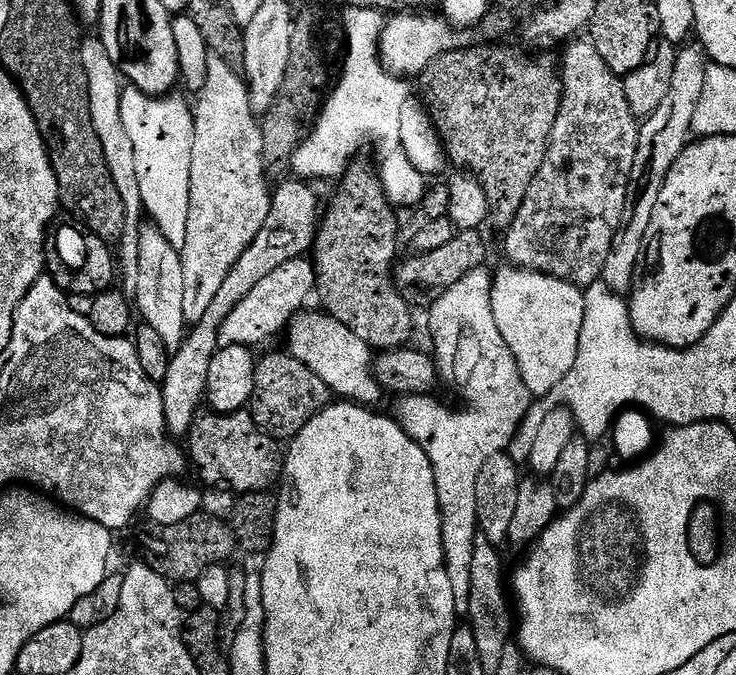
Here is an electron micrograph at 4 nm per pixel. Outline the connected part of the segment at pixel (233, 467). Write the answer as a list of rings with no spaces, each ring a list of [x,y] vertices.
[[[203,414],[197,415],[192,421],[186,435],[188,442],[188,456],[196,467],[196,476],[208,488],[217,488],[220,492],[236,492],[235,494],[260,494],[268,488],[278,476],[278,460],[272,457],[272,452],[267,448],[265,441],[259,435],[251,434],[244,429],[244,424],[232,414]]]

